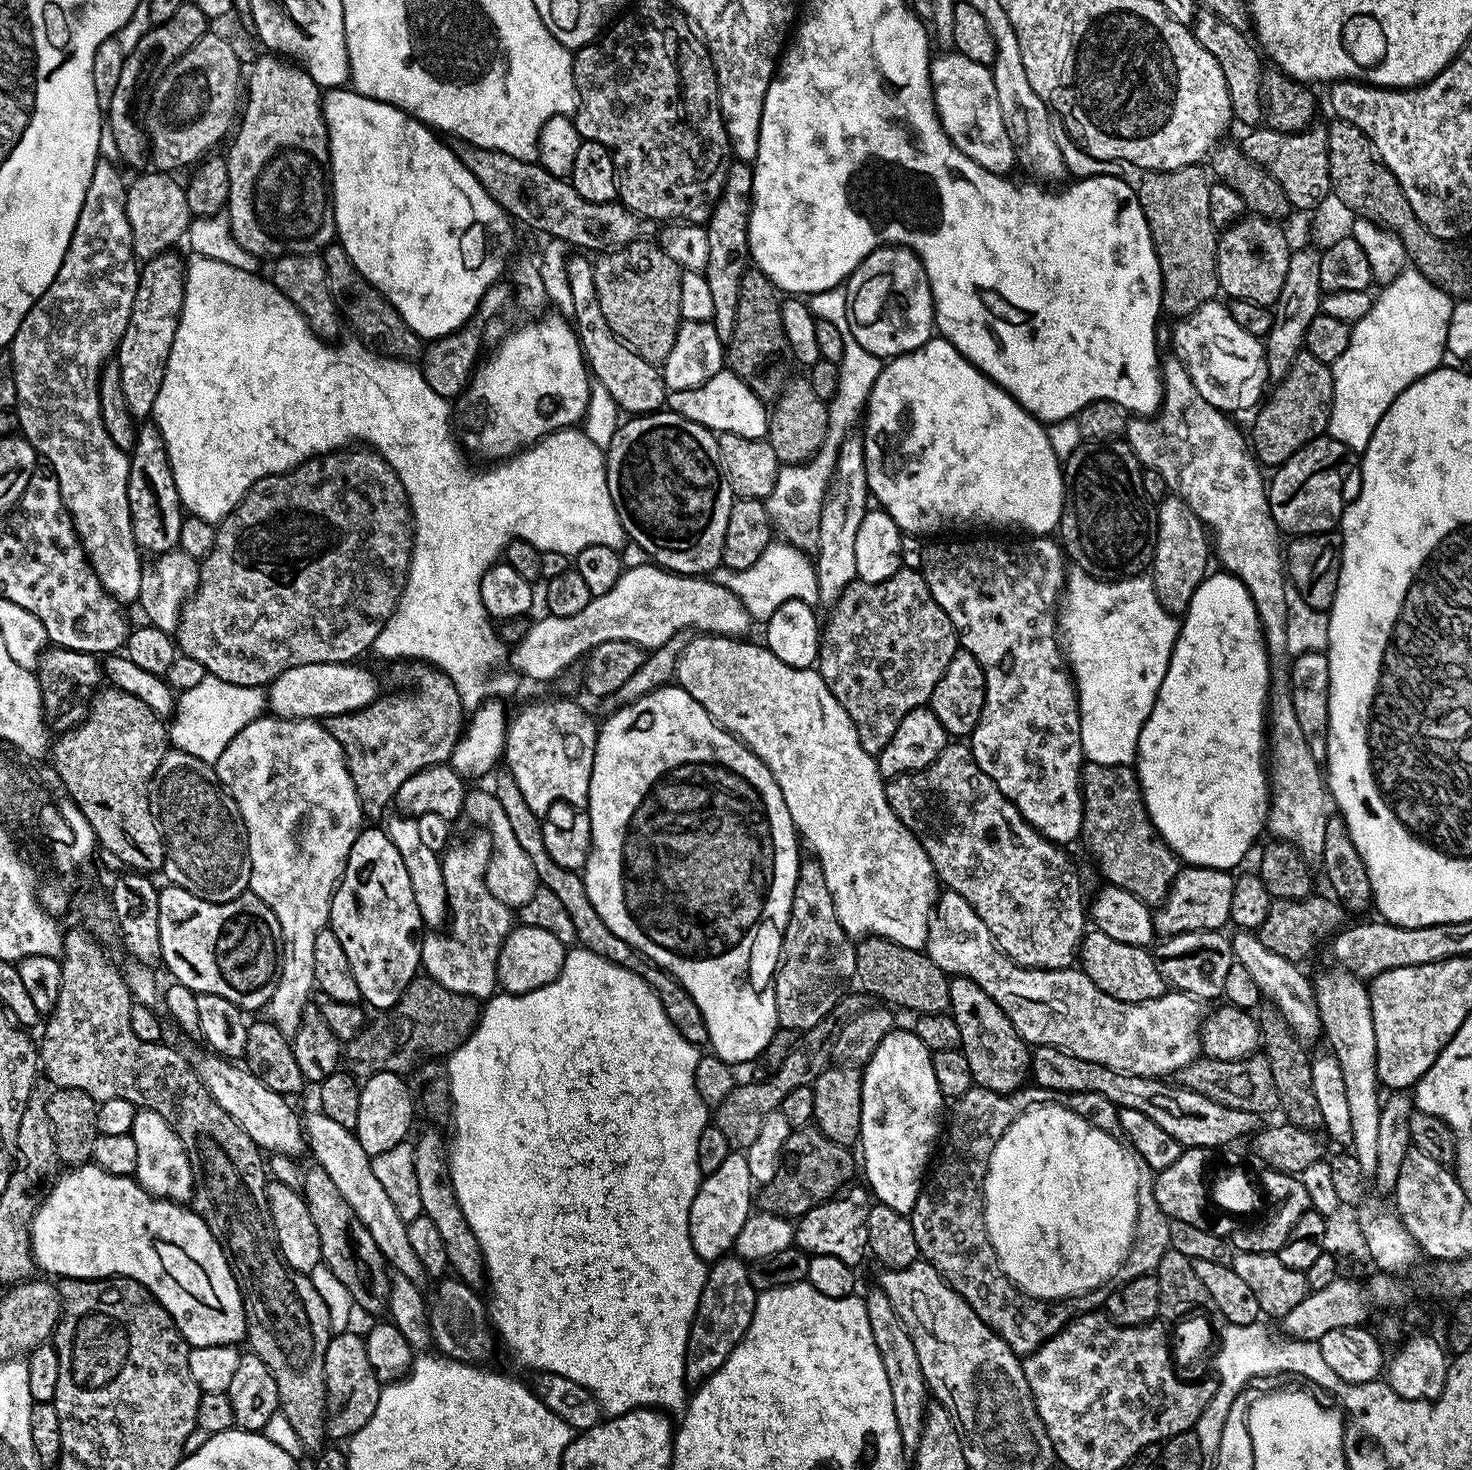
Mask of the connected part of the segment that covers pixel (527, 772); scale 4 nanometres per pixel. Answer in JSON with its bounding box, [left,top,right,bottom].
[503,700,597,818]

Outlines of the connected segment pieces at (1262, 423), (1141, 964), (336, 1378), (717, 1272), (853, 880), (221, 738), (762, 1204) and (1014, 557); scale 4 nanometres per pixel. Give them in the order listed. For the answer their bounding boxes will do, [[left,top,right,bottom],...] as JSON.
[[1250,350,1334,466],[1078,930,1166,1004],[324,1330,382,1442],[685,1254,757,1386],[675,634,938,949],[170,674,266,765],[759,1126,858,1218],[919,534,1086,846]]

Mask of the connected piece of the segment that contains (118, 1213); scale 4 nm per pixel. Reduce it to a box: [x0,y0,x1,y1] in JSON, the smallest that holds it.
[30,1162,248,1348]

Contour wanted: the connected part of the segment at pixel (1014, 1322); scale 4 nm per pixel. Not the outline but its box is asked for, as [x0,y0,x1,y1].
[910,1086,1124,1358]

